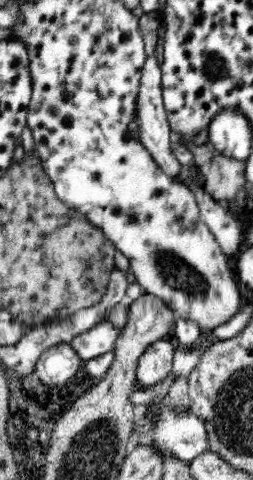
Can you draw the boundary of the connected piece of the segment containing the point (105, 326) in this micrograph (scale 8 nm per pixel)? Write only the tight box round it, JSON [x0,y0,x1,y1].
[71,321,118,361]

